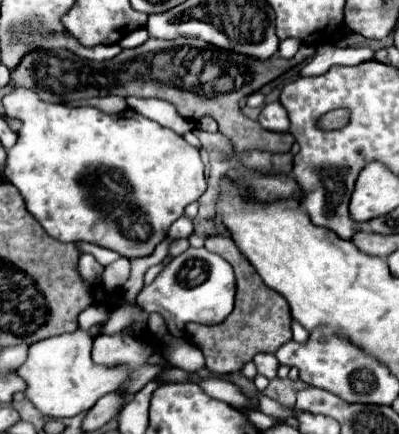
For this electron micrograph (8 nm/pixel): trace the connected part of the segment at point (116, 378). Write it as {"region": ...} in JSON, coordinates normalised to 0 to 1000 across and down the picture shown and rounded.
{"region":[[[208,758],[83,790],[73,800],[68,832],[43,855],[73,887],[63,915],[123,961],[188,961],[223,947],[253,910],[293,901],[318,878],[328,850],[318,841],[268,846],[233,836],[228,800],[233,781]]]}

